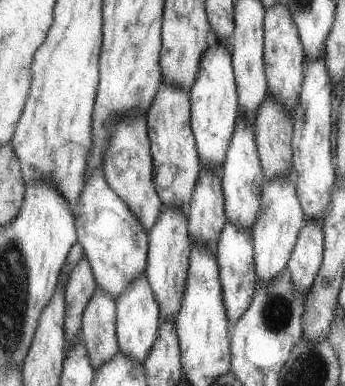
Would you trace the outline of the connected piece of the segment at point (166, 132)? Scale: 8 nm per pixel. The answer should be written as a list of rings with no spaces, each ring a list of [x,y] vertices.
[[[162,80],[154,96],[154,103],[146,111],[146,119],[153,159],[152,183],[156,193],[162,203],[180,203],[187,211],[201,168],[190,121],[190,92],[172,87]]]

